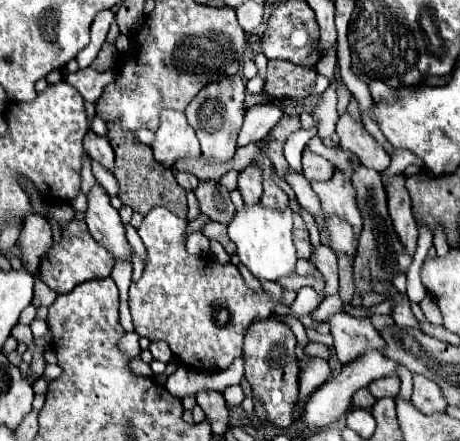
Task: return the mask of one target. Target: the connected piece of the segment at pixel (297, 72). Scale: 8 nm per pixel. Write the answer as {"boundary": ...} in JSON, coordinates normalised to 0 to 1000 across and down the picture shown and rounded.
{"boundary":[[[583,138],[583,175],[574,188],[574,206],[596,224],[657,224],[674,215],[683,184],[683,156],[639,147],[630,138]]]}

